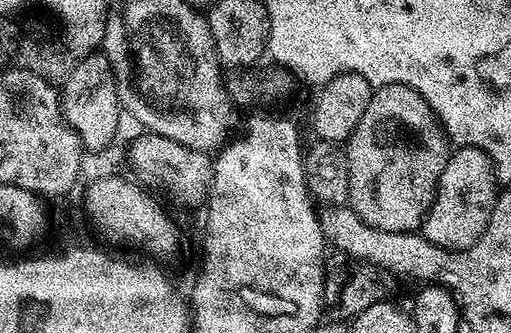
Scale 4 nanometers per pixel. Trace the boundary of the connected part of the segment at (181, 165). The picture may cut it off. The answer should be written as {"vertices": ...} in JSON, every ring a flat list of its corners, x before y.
{"vertices":[[141,131,129,145,129,165,138,173,136,176,146,186,162,189,175,204,186,205,189,209,208,202,213,187,213,163,214,158,206,150,175,143,175,139,167,139,158,133]]}

